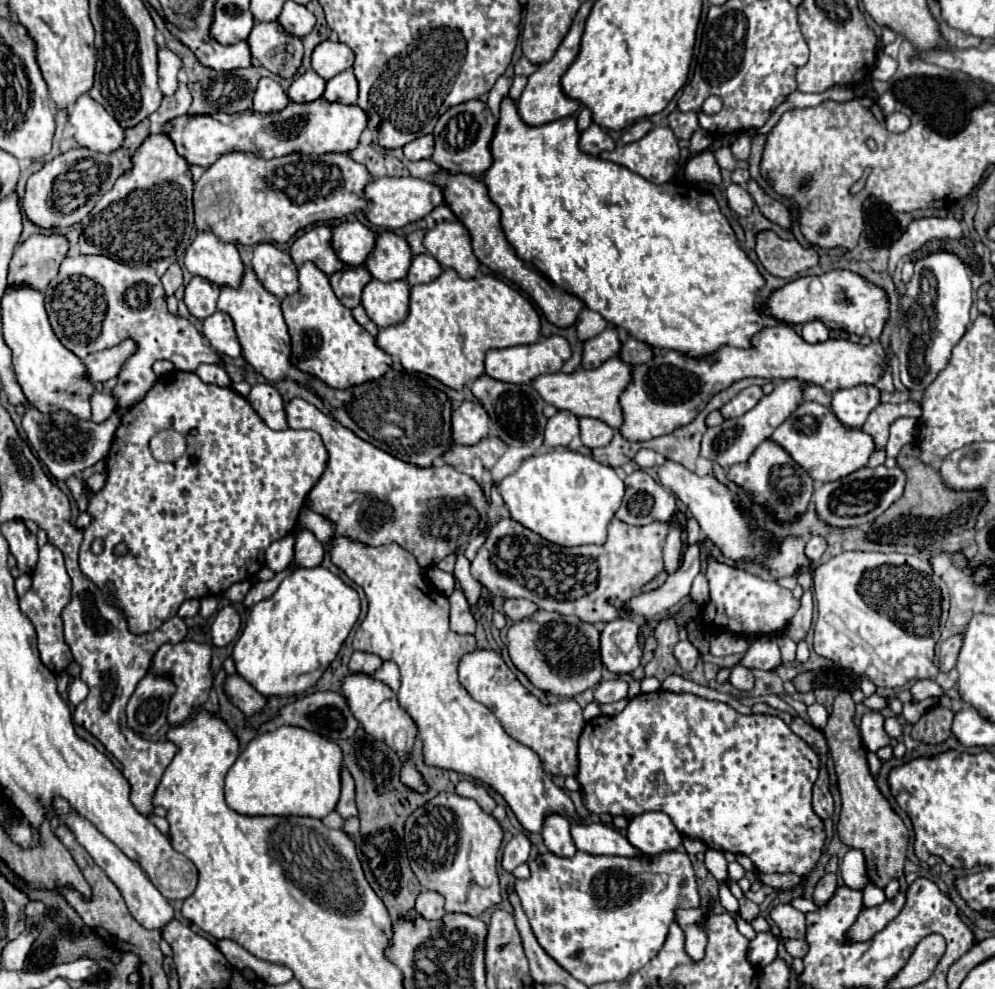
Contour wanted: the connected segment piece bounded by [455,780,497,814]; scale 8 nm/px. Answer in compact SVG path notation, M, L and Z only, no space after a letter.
M463 780L463 782L459 782L457 784L457 788L455 788L455 792L459 794L459 796L465 796L465 798L473 798L485 812L493 812L495 810L495 800L491 798L491 794L487 792L487 788L483 786L483 784L479 784L479 782L473 782L473 780Z

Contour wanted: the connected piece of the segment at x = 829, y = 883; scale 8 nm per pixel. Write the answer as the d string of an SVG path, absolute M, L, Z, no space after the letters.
M825 874L813 892L813 902L818 906L827 903L837 890L837 874Z

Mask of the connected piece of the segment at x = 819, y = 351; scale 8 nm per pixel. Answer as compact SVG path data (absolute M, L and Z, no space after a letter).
M765 326L751 338L749 348L737 350L733 346L721 346L715 354L703 358L691 358L677 350L657 350L651 362L633 366L633 378L619 398L625 414L625 422L619 432L633 442L671 434L675 428L689 424L717 392L749 376L767 380L801 378L803 382L835 392L859 384L877 384L885 374L887 364L889 358L879 340L865 346L853 344L851 340L807 344L791 326Z

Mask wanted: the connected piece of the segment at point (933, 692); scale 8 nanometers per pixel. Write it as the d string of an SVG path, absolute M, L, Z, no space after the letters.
M917 680L913 686L911 686L911 692L913 692L913 700L923 700L923 698L929 698L929 696L943 696L943 688L935 682L935 680Z

